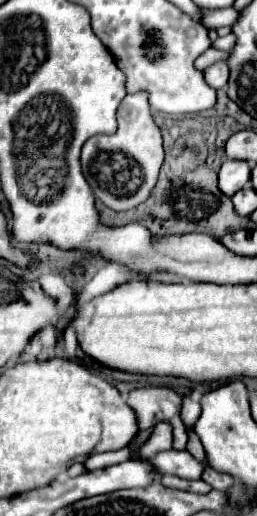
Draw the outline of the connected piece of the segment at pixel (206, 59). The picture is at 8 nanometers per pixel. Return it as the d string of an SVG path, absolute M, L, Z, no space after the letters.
M208 48L208 52L204 52L204 54L194 62L194 66L196 66L198 70L204 70L206 66L214 64L214 62L216 62L216 60L220 60L220 58L228 58L228 52L220 52L220 50Z

